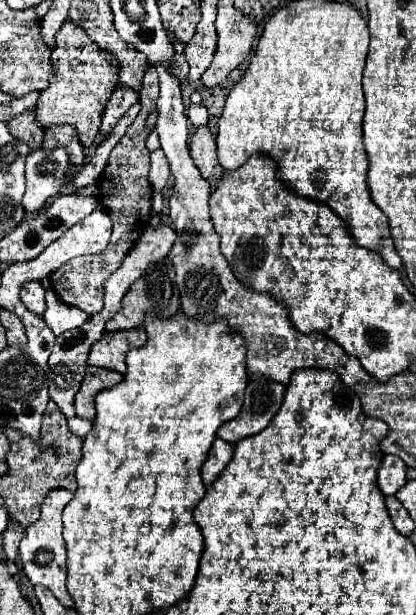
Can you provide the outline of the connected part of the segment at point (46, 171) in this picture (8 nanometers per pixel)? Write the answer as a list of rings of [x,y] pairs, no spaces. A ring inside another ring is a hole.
[[[66,148],[32,150],[26,158],[26,194],[22,206],[26,212],[38,212],[48,198],[56,196],[66,180],[70,154]]]

